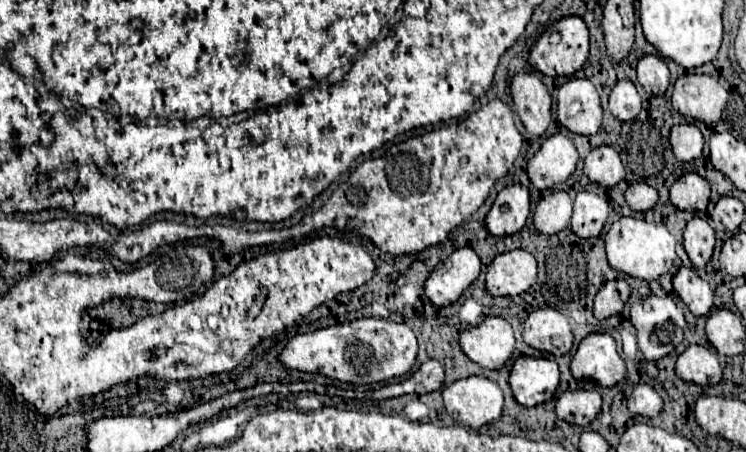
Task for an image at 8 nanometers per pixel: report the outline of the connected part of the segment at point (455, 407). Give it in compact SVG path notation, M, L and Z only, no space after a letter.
M467 377L441 389L443 405L455 423L481 429L501 417L503 393L487 377Z

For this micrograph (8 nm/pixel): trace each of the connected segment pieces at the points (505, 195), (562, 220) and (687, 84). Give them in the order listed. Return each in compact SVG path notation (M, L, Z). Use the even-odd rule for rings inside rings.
M523 185L501 189L485 217L487 231L495 237L505 237L521 231L529 217L529 201L529 191Z
M553 191L539 201L533 213L533 225L543 235L555 235L569 225L571 211L573 211L571 197L565 191Z
M691 73L675 81L671 105L685 119L715 123L721 119L727 99L729 93L717 79Z

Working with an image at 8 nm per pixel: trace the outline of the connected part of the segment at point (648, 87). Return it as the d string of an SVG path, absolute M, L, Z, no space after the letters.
M645 55L637 65L637 79L647 95L663 97L669 87L669 69L667 63L655 55Z

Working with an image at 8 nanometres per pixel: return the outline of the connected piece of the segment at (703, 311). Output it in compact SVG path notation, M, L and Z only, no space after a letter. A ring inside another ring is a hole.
M681 267L673 277L673 289L695 317L709 315L713 307L713 291L693 269Z

